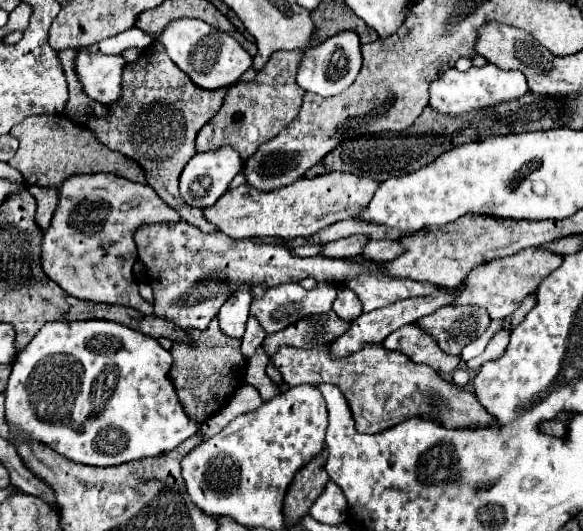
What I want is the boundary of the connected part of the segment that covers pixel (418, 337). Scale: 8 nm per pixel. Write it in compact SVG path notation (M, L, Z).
M408 323L406 327L400 327L398 331L390 333L384 341L382 341L384 347L388 349L396 349L396 351L402 351L406 353L412 361L416 363L426 363L430 365L434 371L438 373L450 373L458 367L458 363L462 361L460 355L450 355L450 353L444 353L440 347L438 347L438 341L434 337L430 337L420 325L416 323Z

